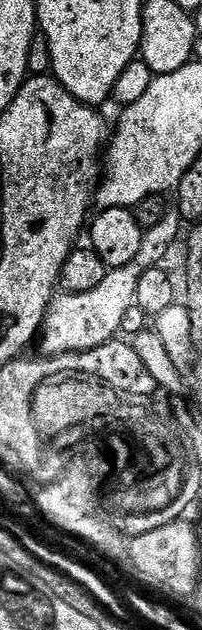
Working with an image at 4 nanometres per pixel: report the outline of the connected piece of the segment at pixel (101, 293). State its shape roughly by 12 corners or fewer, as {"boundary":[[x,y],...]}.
{"boundary":[[178,211],[144,231],[128,266],[86,294],[56,295],[43,319],[48,357],[116,339],[146,270],[165,262]]}

